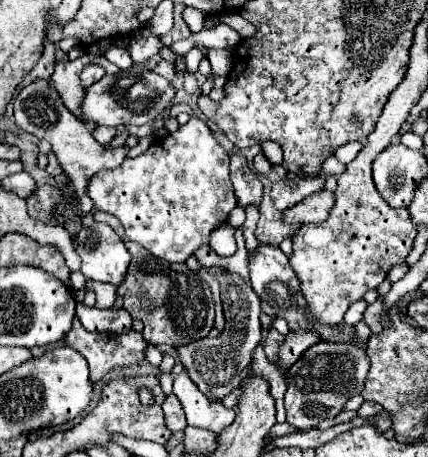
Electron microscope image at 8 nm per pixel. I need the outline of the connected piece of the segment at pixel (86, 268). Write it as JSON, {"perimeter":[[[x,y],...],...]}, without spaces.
{"perimeter":[[[94,222],[78,232],[80,246],[76,252],[82,258],[82,274],[96,282],[120,284],[130,264],[130,252],[120,236],[102,222]]]}

